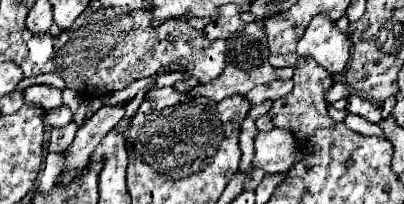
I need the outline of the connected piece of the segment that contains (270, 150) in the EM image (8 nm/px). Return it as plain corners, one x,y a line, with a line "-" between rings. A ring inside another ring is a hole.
272,129
268,133
258,133
256,141
254,169
264,169
266,173
284,173
306,155
302,151
302,141
290,129

